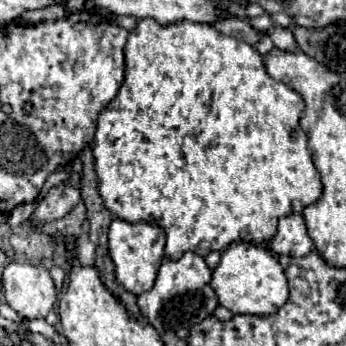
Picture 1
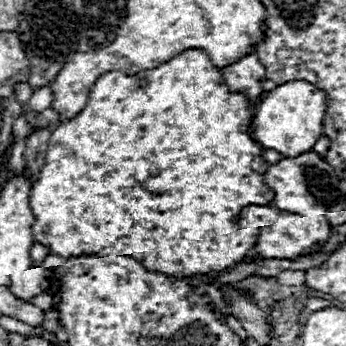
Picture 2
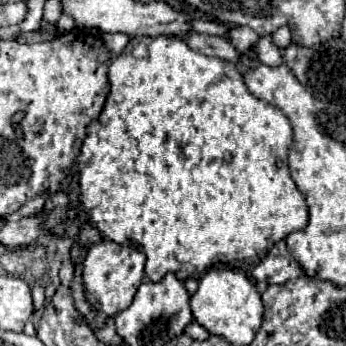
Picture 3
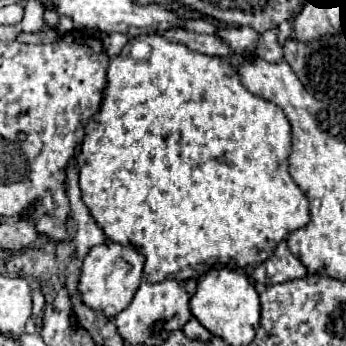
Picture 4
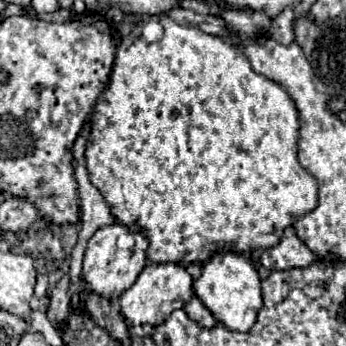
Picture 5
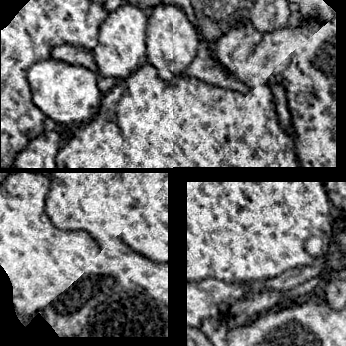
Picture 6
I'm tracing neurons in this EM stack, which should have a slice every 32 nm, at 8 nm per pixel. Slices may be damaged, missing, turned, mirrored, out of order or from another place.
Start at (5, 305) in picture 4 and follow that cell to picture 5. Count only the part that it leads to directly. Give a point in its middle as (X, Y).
(10, 279)

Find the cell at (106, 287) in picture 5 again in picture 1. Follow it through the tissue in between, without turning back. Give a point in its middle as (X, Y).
(137, 249)

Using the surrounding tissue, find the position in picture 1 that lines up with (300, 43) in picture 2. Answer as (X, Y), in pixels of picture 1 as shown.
(325, 295)

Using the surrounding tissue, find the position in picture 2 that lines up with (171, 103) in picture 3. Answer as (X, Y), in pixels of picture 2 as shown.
(95, 194)

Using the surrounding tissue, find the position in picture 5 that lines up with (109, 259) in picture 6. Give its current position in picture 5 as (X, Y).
(319, 120)

